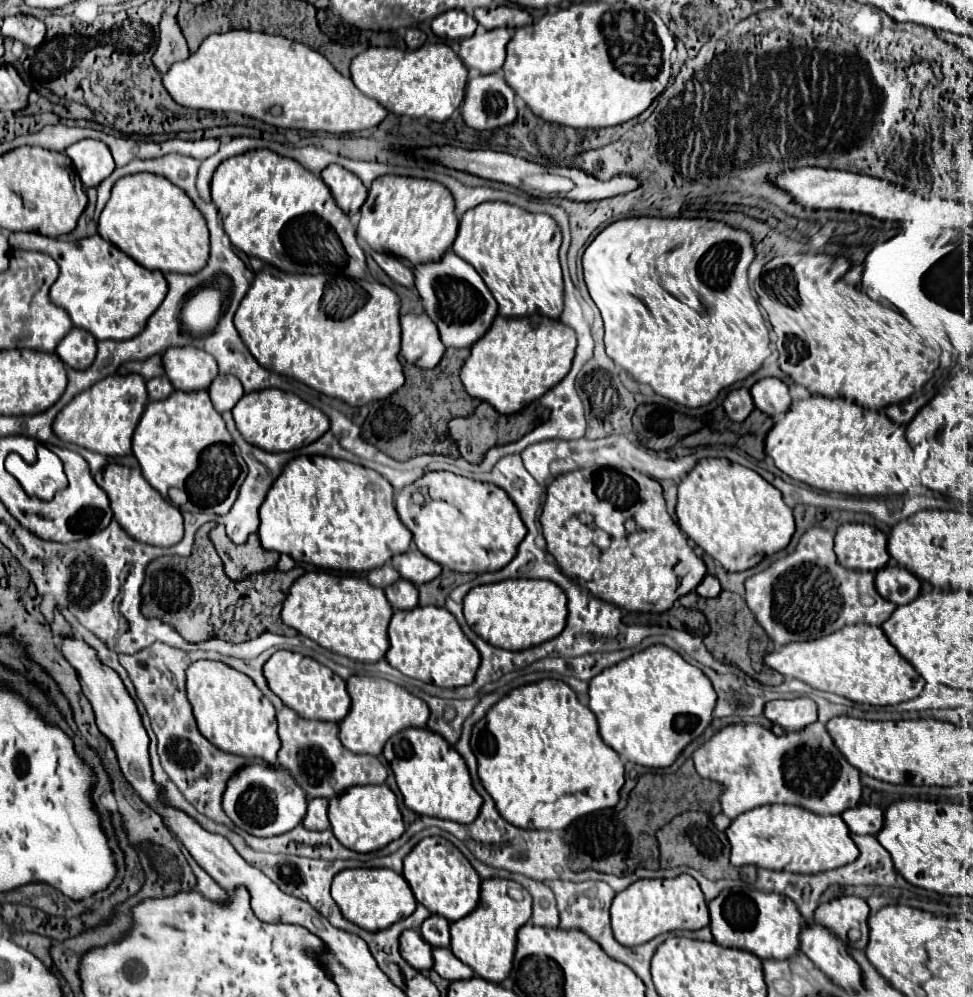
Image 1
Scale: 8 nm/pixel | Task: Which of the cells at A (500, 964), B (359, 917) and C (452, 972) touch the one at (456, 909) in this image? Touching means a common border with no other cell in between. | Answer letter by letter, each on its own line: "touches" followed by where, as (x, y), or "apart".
A: touches (474, 908)
B: touches (409, 886)
C: apart

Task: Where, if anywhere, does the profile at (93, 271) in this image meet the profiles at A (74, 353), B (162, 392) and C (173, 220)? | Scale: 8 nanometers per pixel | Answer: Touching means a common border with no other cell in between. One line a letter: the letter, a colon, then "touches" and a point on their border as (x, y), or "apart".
A: touches (87, 332)
B: apart
C: touches (129, 256)

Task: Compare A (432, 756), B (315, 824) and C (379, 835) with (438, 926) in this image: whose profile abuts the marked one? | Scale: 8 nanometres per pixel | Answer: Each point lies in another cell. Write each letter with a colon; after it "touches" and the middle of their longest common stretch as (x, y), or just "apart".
A: apart
B: apart
C: apart

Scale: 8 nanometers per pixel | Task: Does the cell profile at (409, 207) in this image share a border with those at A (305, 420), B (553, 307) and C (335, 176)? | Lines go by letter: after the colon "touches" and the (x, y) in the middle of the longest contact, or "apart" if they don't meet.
A: apart
B: touches (456, 234)
C: touches (364, 202)

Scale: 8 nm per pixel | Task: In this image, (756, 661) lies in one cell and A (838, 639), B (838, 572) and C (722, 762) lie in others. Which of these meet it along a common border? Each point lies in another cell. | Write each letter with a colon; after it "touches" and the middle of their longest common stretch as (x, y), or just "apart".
A: touches (769, 666)
B: touches (758, 622)
C: apart

